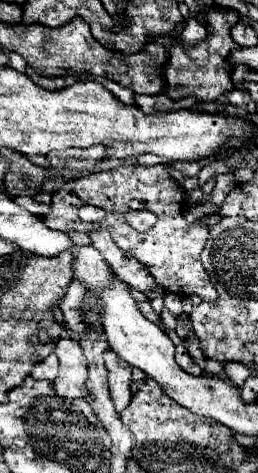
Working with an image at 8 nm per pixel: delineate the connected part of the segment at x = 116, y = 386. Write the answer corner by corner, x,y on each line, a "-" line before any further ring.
107,350
103,354
105,358
105,366
109,370
109,390
111,390
111,400
115,404
115,410
121,412
123,408
127,408
127,404
131,402
131,366
121,360
115,352

